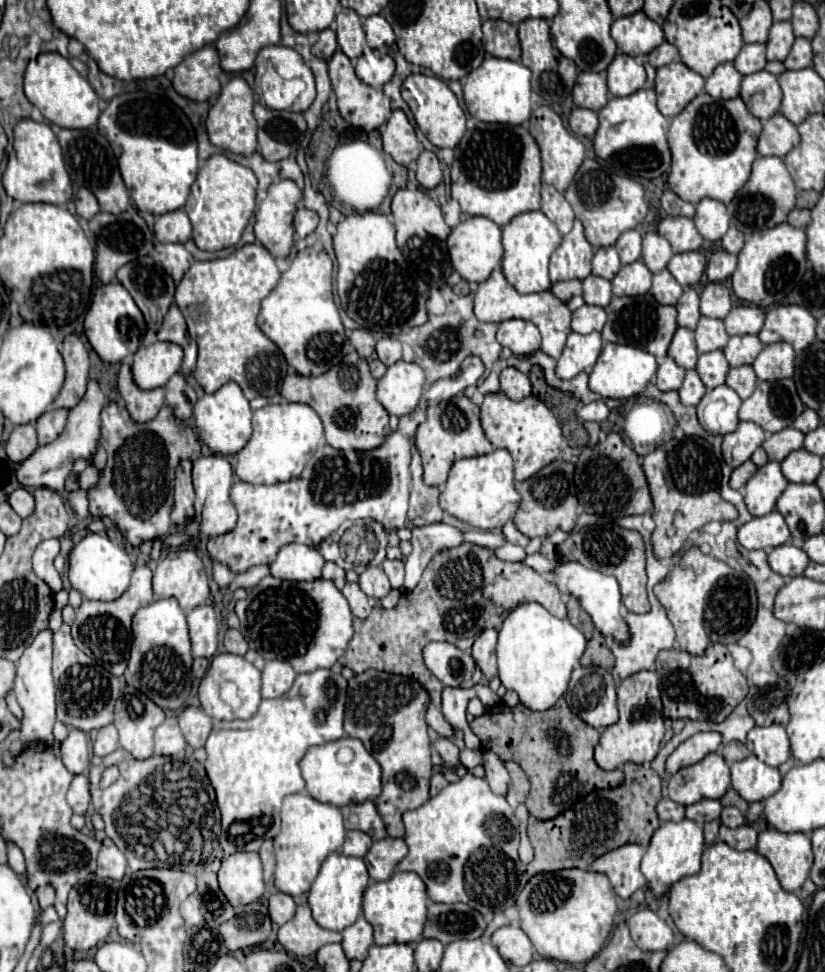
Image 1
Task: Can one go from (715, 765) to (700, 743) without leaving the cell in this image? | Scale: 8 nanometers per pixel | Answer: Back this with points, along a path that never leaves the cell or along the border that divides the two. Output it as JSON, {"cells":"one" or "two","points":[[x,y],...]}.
{"cells":"two","points":[[668,777],[676,774],[681,768],[686,768],[700,762],[707,754],[719,752]]}

